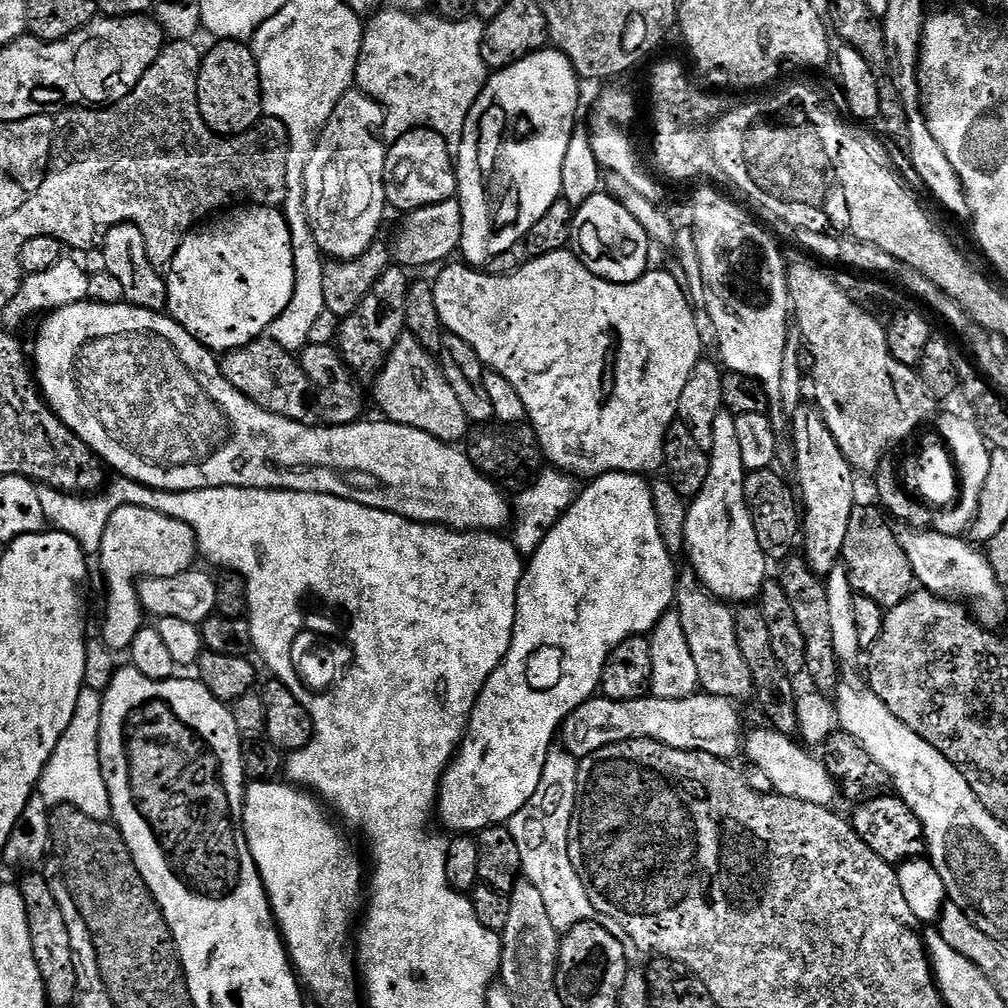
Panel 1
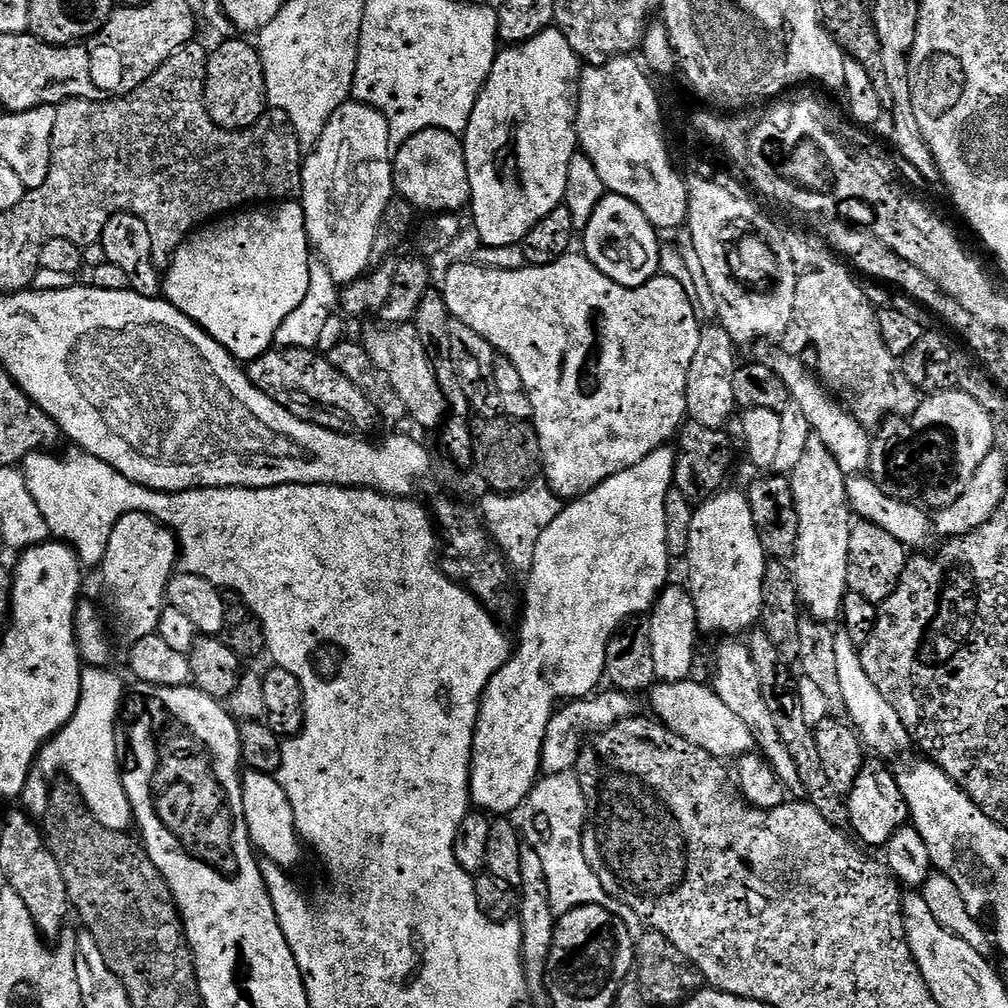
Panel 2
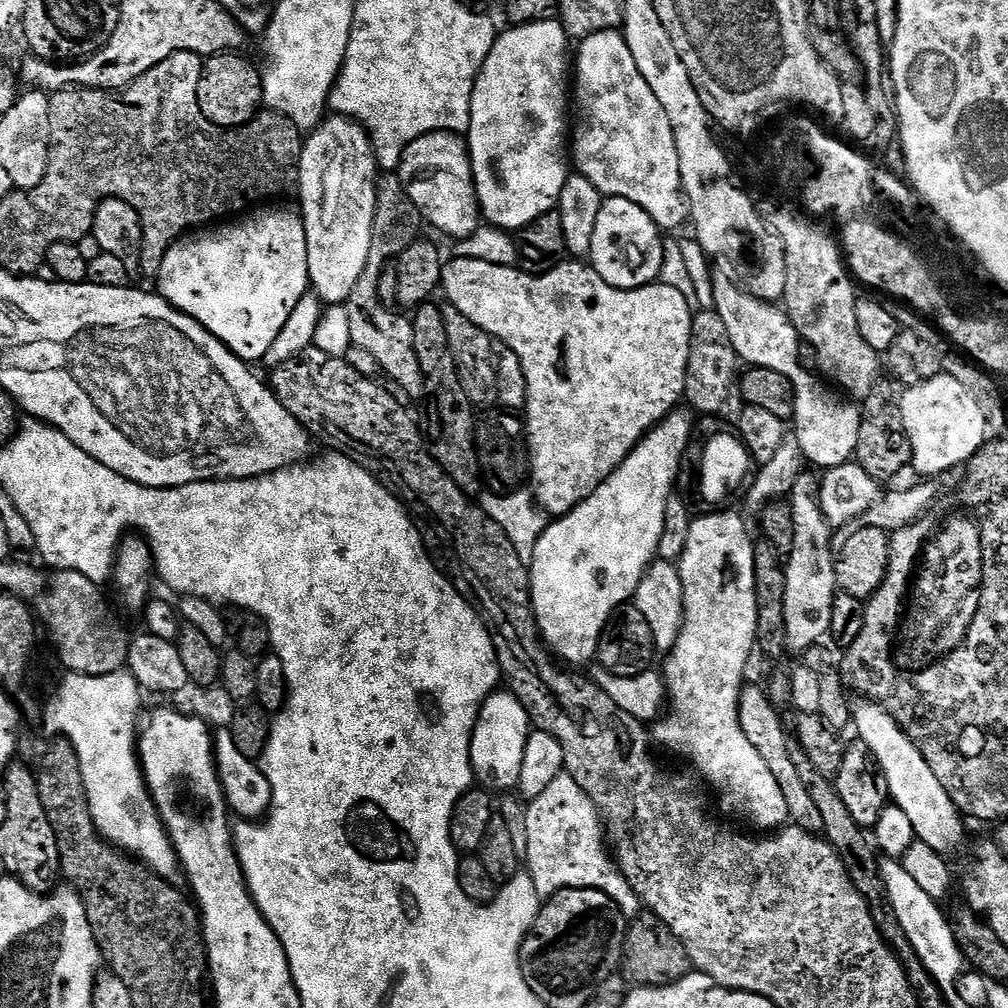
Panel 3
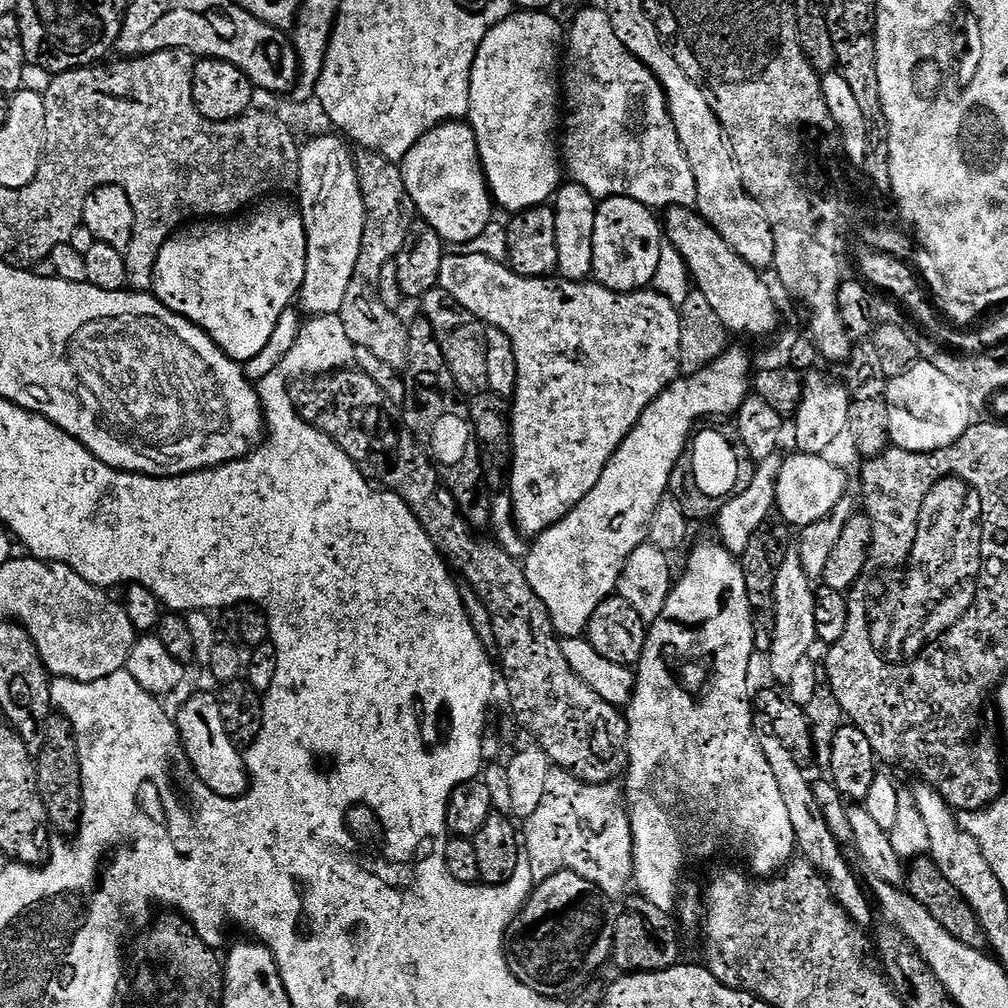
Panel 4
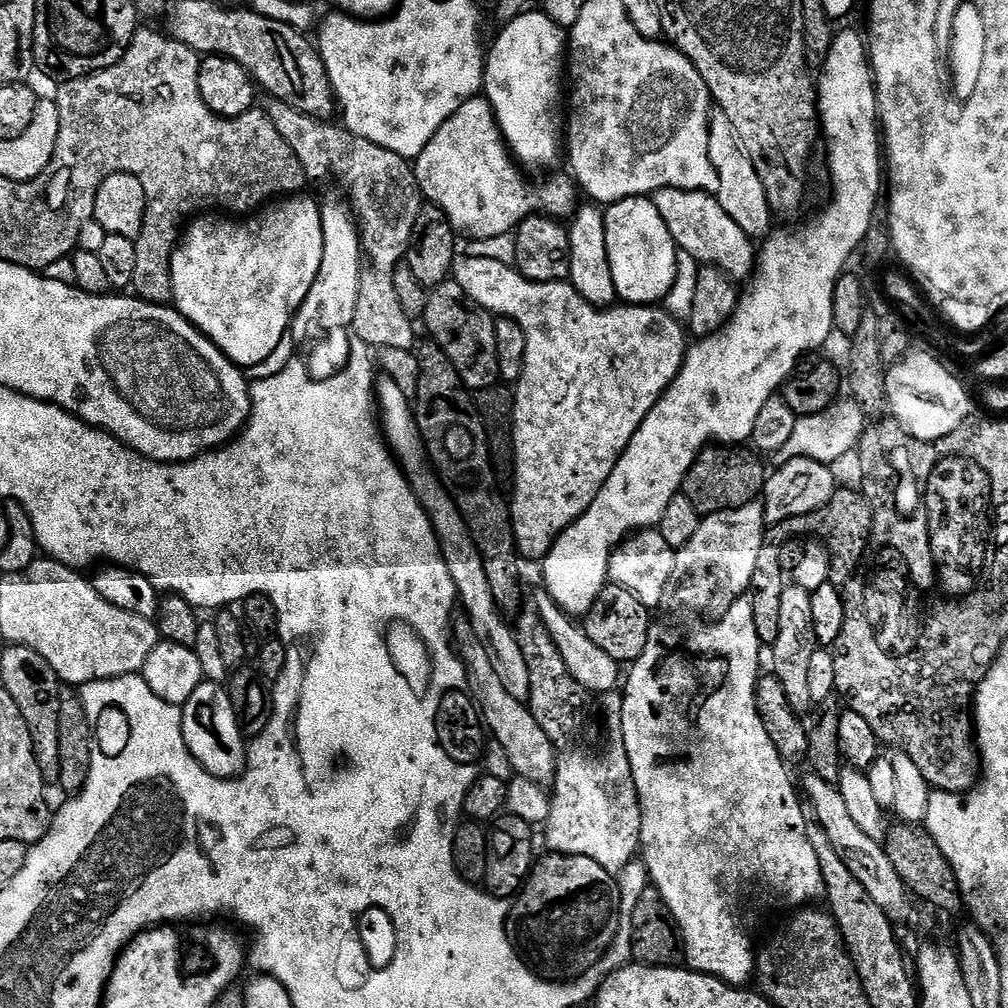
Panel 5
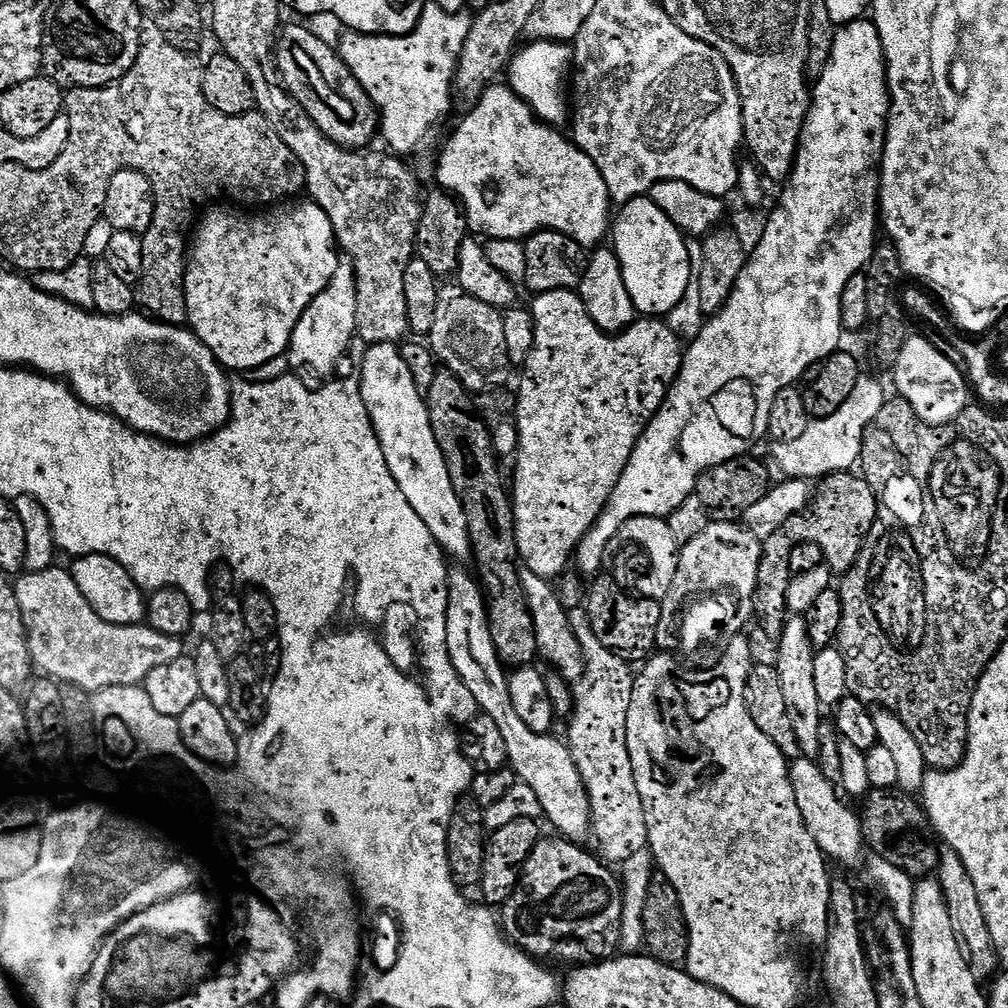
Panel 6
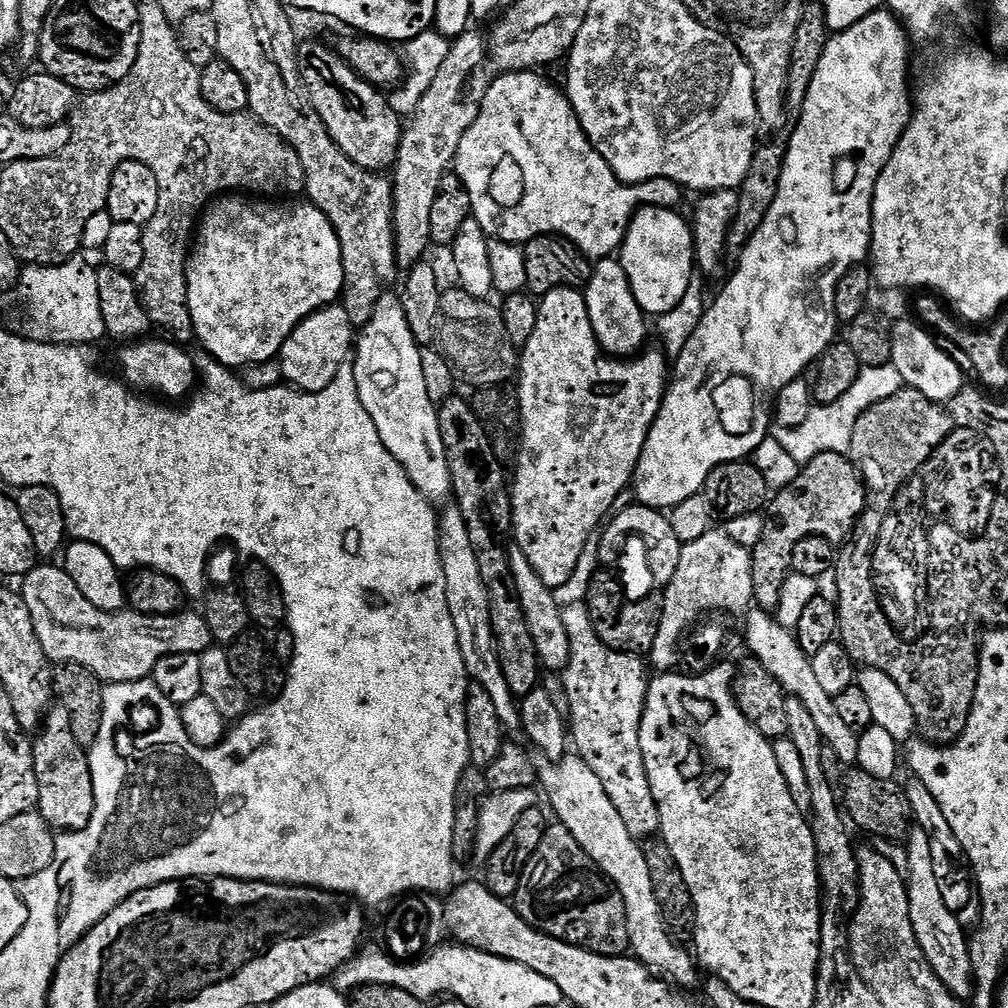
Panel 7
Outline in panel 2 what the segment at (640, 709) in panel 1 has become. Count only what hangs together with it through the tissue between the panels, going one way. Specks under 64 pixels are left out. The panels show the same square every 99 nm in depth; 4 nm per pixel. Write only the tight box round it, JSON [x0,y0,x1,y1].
[540,688,638,775]

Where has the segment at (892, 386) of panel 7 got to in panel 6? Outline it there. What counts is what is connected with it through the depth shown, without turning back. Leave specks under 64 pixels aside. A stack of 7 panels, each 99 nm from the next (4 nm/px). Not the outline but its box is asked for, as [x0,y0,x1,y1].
[776,374,886,481]

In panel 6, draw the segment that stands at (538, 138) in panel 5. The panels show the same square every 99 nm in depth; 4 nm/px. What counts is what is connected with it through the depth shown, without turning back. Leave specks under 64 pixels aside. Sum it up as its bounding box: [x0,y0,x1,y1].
[506,40,574,126]

